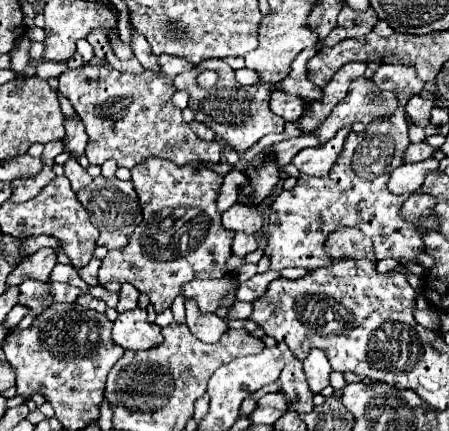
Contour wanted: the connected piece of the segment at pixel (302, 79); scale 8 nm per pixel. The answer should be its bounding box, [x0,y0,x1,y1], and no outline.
[275,46,321,100]

